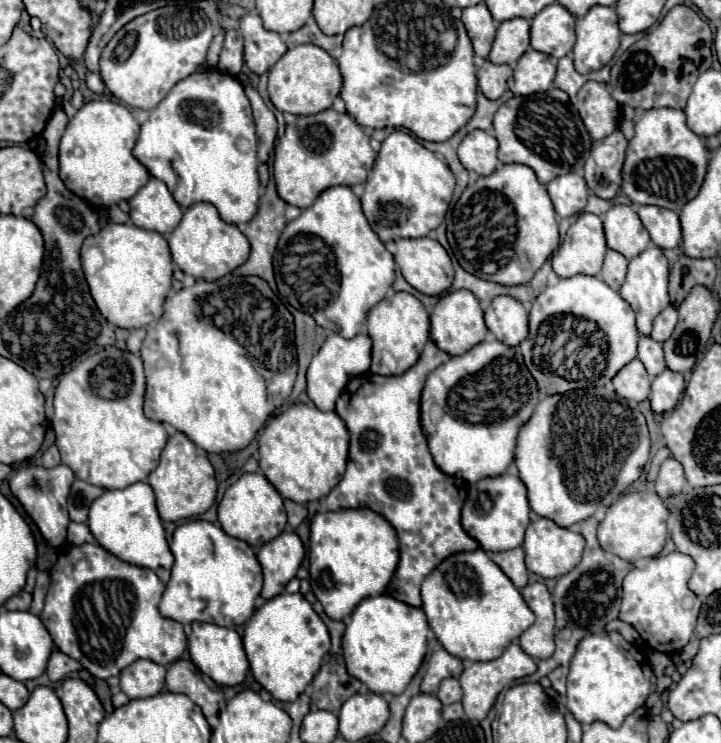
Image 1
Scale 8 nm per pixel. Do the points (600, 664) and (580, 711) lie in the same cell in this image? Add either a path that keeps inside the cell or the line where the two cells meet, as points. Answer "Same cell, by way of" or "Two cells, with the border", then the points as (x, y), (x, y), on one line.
Same cell, by way of (598, 705)

